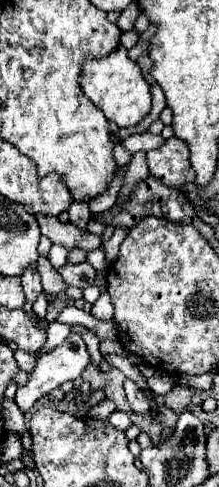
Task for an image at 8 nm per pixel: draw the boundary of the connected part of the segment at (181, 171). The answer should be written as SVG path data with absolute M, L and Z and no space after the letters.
M168 138L160 148L146 154L148 170L160 182L170 188L180 188L186 182L194 182L194 170L190 166L190 148L180 138Z

